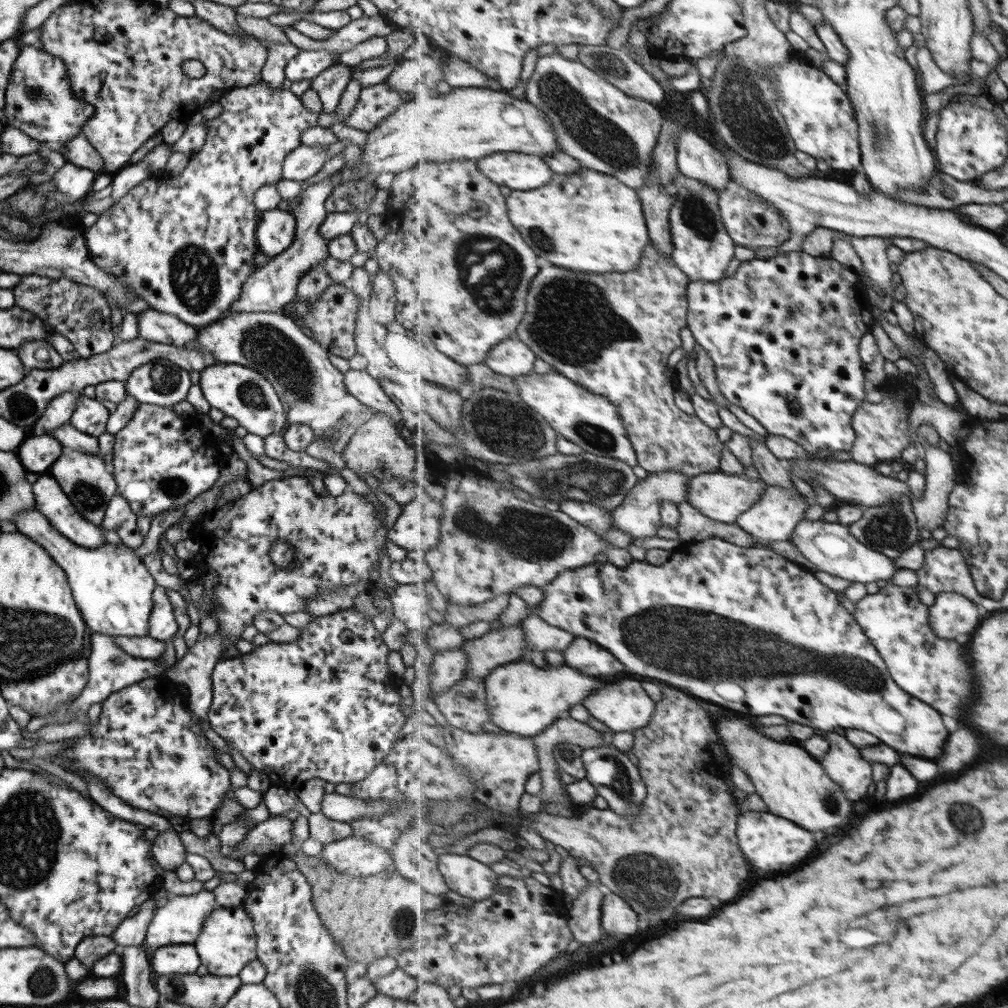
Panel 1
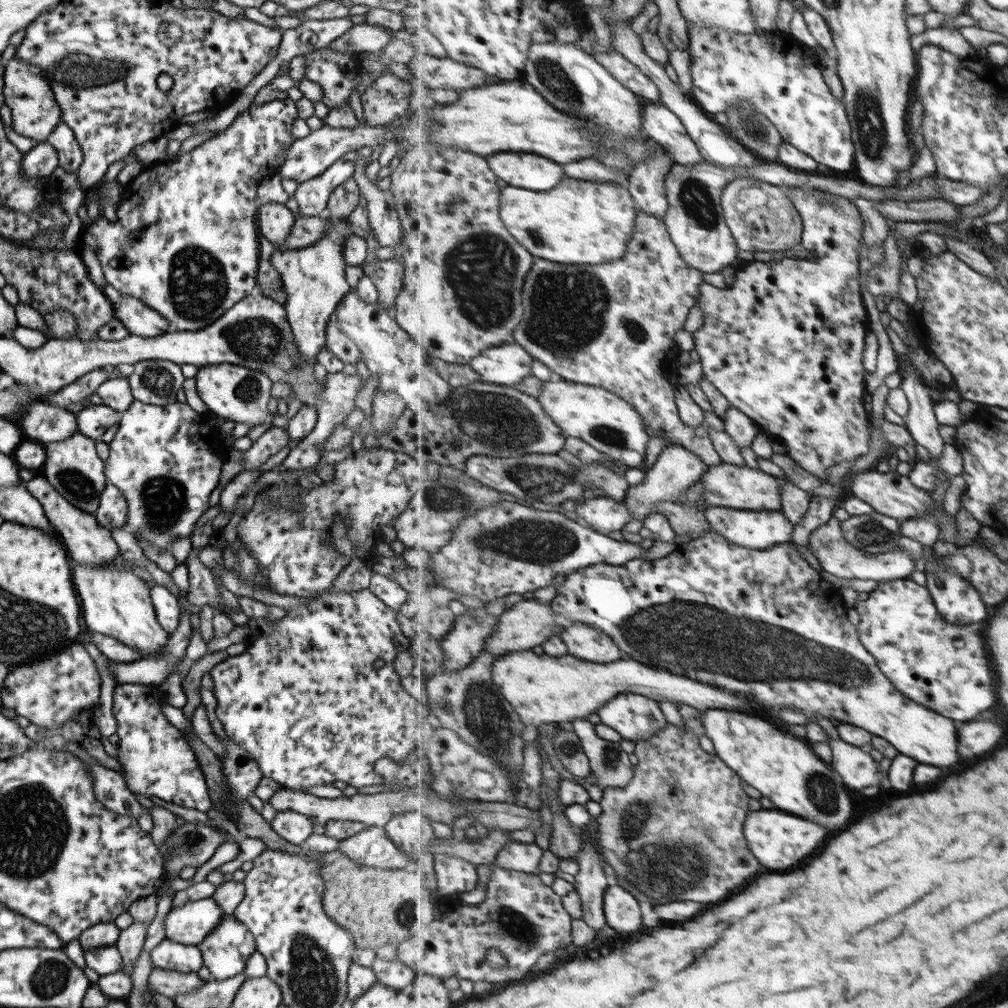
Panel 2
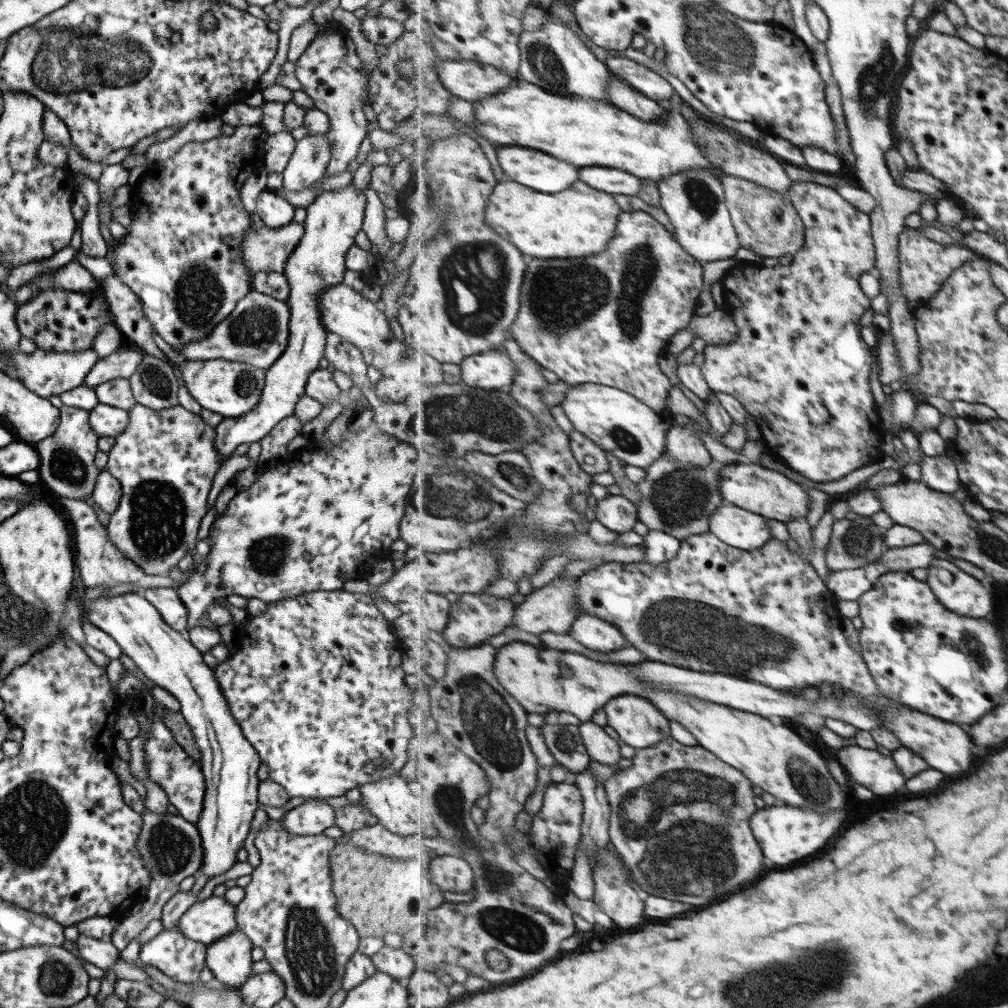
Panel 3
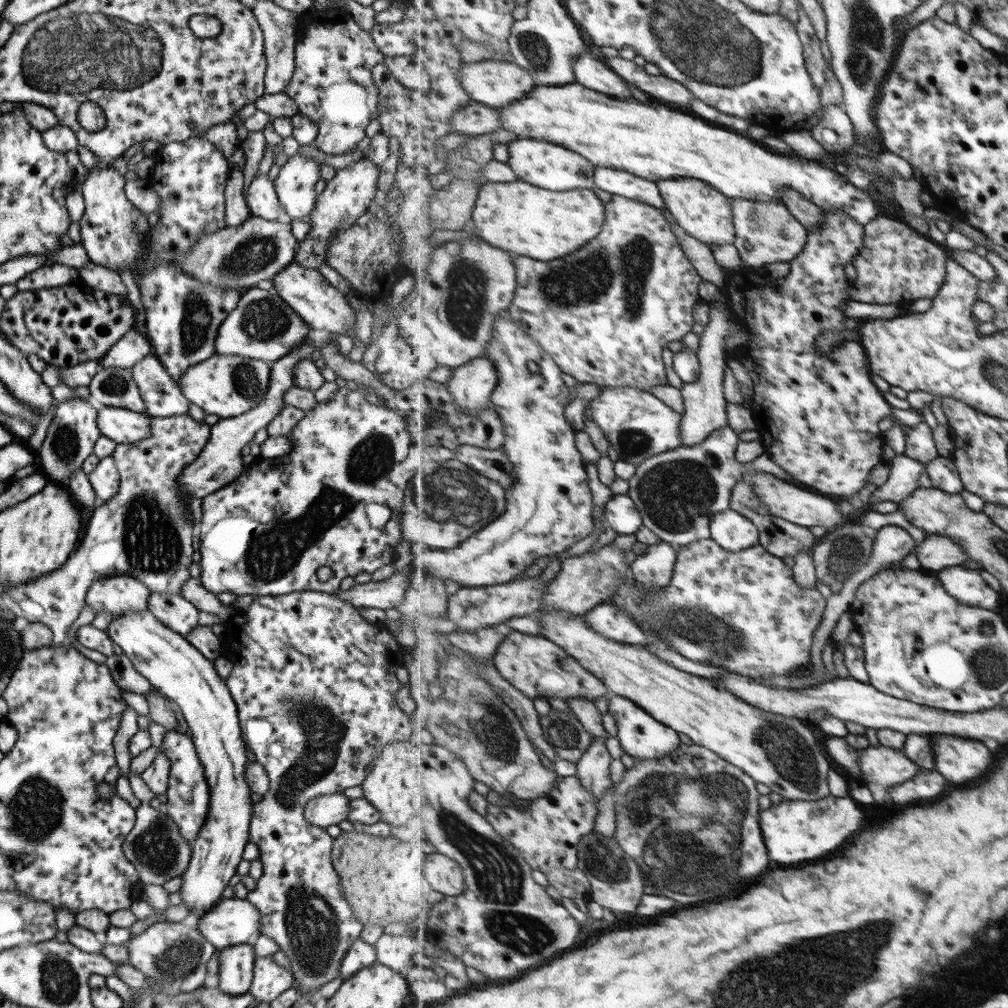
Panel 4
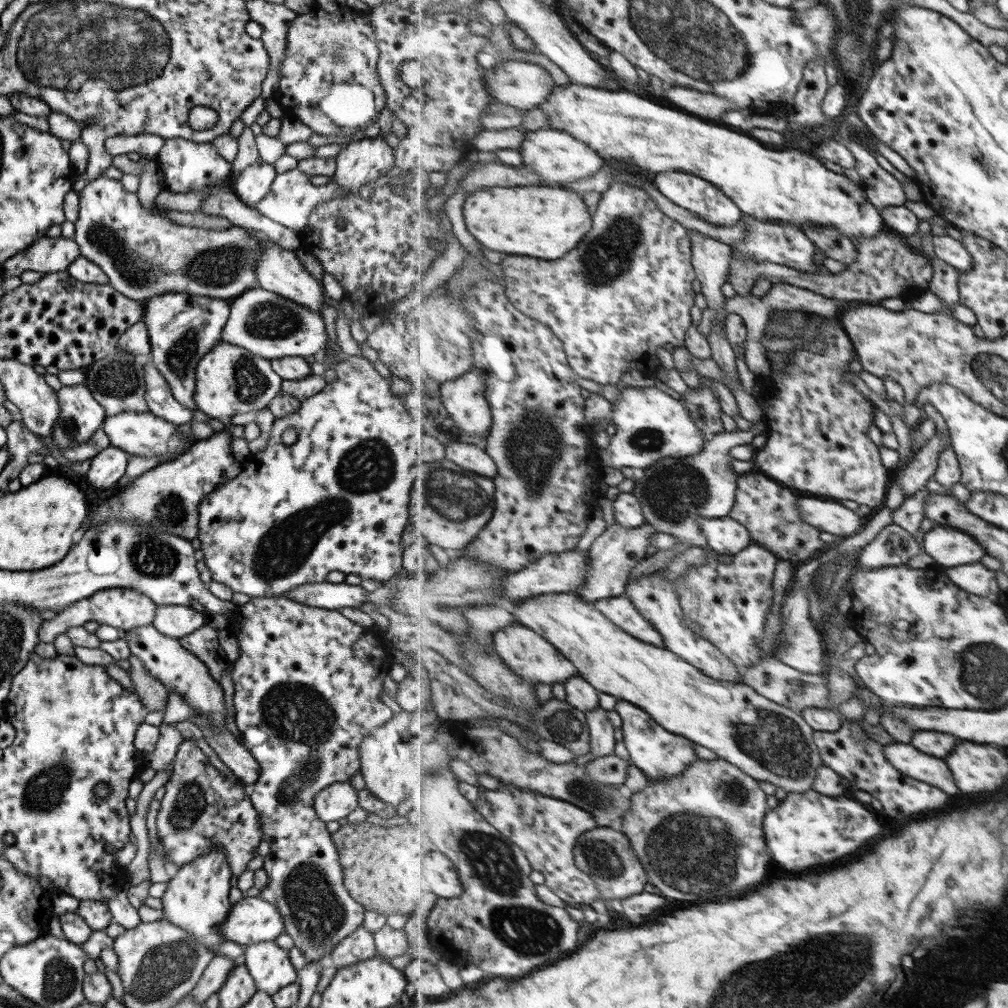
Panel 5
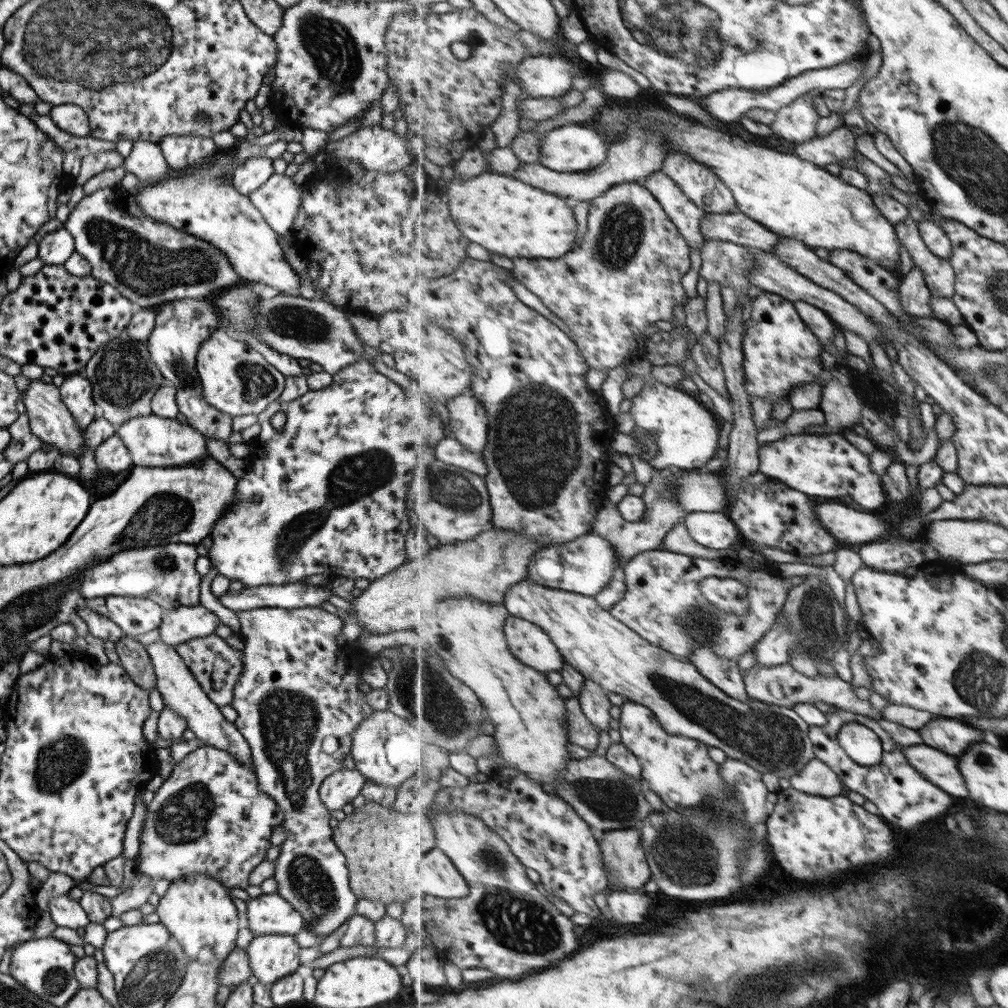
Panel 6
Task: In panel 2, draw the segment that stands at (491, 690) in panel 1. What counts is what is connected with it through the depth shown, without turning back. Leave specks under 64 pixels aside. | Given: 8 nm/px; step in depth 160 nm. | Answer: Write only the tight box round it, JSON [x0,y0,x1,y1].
[493,649,747,728]

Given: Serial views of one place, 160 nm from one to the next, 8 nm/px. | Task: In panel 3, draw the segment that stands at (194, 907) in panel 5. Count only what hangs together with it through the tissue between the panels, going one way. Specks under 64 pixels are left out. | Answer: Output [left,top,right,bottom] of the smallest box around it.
[85,593,260,878]

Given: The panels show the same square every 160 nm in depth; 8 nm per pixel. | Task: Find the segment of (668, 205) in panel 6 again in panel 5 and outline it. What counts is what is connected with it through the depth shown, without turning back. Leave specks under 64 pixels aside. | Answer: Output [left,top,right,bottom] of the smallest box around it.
[688,230,733,310]

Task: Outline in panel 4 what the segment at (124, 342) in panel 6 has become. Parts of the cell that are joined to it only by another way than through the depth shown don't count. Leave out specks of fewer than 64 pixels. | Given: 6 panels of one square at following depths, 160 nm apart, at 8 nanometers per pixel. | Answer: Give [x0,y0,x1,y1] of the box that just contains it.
[89,367,144,413]

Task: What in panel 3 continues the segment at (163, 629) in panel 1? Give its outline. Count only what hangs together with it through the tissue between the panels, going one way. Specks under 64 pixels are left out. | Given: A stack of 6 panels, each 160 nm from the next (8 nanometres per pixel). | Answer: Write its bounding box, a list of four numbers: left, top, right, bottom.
[142,587,188,634]

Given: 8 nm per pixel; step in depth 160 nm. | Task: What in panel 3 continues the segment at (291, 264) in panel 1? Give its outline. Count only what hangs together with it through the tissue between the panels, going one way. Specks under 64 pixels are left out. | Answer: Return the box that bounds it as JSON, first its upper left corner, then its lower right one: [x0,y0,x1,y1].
[294,23,369,192]

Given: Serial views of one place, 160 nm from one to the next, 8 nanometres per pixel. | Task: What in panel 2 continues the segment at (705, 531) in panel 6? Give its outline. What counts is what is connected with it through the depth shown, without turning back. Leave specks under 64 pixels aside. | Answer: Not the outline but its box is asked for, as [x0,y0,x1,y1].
[706,507,795,550]

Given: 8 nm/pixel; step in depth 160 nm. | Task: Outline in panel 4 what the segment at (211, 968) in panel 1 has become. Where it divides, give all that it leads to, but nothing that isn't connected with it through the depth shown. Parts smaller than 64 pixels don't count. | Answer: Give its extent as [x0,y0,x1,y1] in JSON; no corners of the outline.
[218,943,254,996]

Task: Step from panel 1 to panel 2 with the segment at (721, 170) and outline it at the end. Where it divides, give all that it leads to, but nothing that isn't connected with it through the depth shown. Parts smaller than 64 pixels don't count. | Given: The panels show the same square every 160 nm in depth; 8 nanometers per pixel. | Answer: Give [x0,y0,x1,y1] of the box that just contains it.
[643,100,706,164]

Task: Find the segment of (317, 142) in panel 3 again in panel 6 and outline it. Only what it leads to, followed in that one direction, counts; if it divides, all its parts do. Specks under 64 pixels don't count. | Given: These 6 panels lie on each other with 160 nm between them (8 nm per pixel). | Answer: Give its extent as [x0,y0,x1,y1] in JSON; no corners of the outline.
[247,173,302,247]

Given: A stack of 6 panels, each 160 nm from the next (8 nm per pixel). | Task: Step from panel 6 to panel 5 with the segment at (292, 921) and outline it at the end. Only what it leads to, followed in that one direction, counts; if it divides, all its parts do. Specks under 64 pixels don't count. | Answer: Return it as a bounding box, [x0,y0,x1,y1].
[218,896,283,947]

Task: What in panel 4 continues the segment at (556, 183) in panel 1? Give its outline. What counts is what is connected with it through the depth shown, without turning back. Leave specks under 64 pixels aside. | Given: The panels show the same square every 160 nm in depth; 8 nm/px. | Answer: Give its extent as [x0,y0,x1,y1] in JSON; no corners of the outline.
[468,181,606,260]

